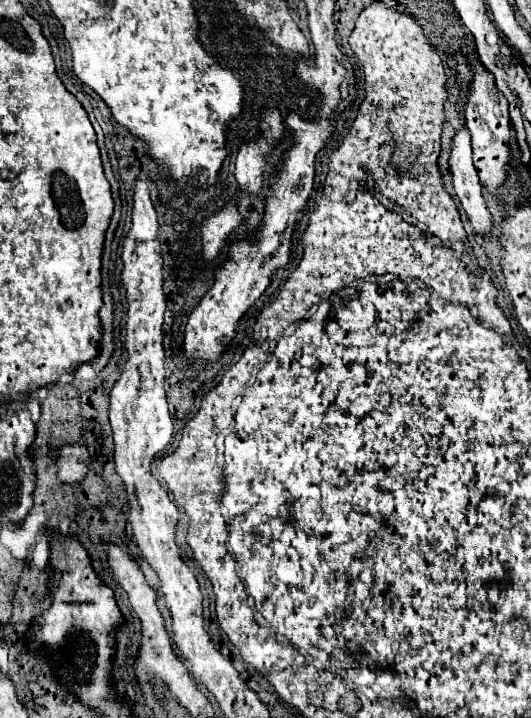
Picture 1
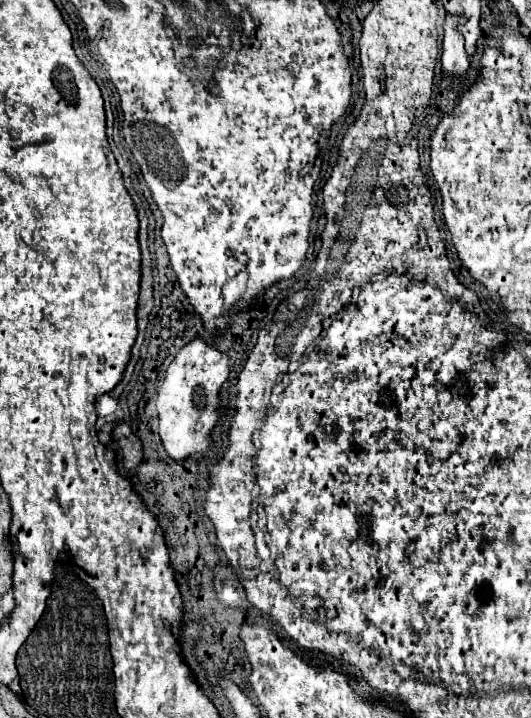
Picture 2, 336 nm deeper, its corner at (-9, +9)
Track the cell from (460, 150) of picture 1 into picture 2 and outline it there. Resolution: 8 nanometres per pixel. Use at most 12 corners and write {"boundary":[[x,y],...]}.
{"boundary":[[446,16],[442,68],[464,76],[468,54],[456,30],[464,16]]}

